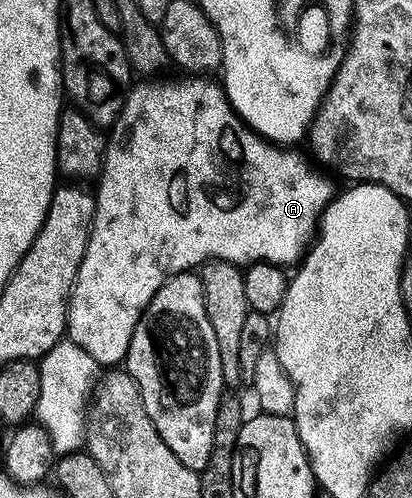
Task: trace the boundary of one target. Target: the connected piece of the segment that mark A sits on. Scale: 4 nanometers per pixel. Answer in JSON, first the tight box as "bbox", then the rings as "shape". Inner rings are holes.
{"bbox":[68,77,336,365],"shape":[[[154,77],[149,81],[138,81],[131,86],[130,92],[126,95],[126,100],[122,106],[122,111],[118,115],[118,120],[115,121],[113,127],[109,128],[108,138],[106,141],[106,160],[104,161],[104,169],[102,170],[100,178],[97,180],[96,186],[96,198],[94,200],[94,221],[90,224],[90,236],[88,237],[88,245],[84,249],[84,261],[80,265],[78,270],[78,279],[74,283],[74,289],[70,292],[70,309],[68,312],[68,338],[72,340],[76,345],[80,345],[80,349],[84,349],[84,353],[88,353],[99,363],[100,365],[118,365],[125,360],[126,354],[128,353],[128,345],[132,341],[132,333],[136,329],[136,325],[140,321],[142,316],[142,310],[152,301],[154,294],[161,289],[162,284],[172,275],[178,275],[182,271],[194,271],[199,265],[212,260],[212,259],[223,259],[229,263],[237,263],[239,265],[249,265],[252,263],[276,263],[279,265],[291,265],[297,264],[299,260],[303,258],[304,252],[307,250],[308,244],[315,238],[316,228],[321,220],[322,213],[325,211],[326,206],[330,203],[330,200],[334,198],[336,194],[336,188],[321,175],[323,172],[319,170],[317,166],[310,167],[311,160],[298,152],[298,149],[287,149],[285,146],[277,143],[271,143],[270,140],[262,138],[257,135],[256,132],[248,126],[246,122],[234,112],[234,106],[231,105],[230,100],[226,97],[223,84],[221,82],[213,83],[213,78],[210,77],[182,77],[186,79],[162,79],[166,77]]]}

